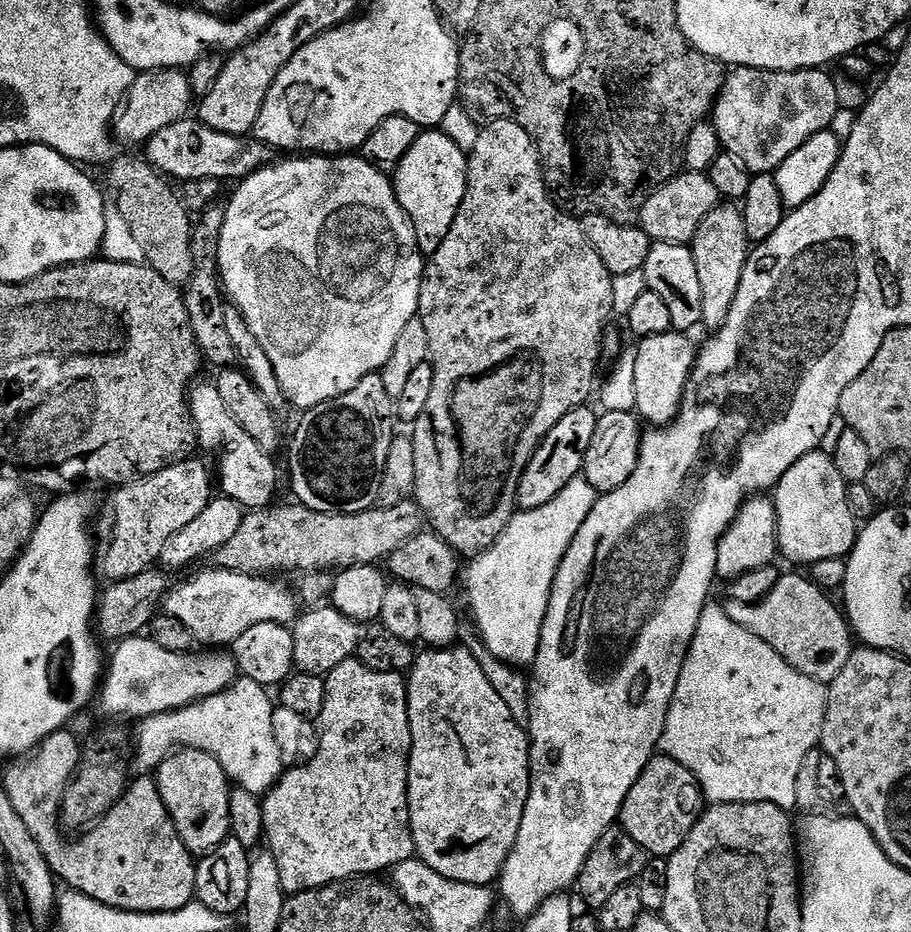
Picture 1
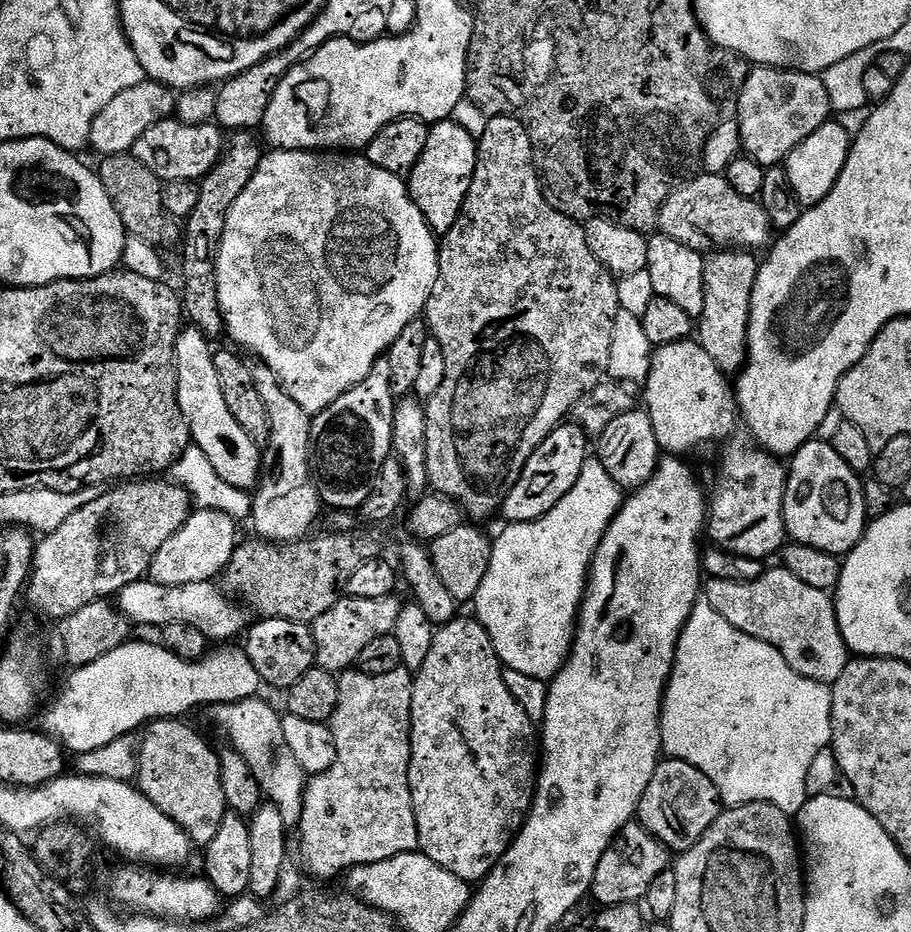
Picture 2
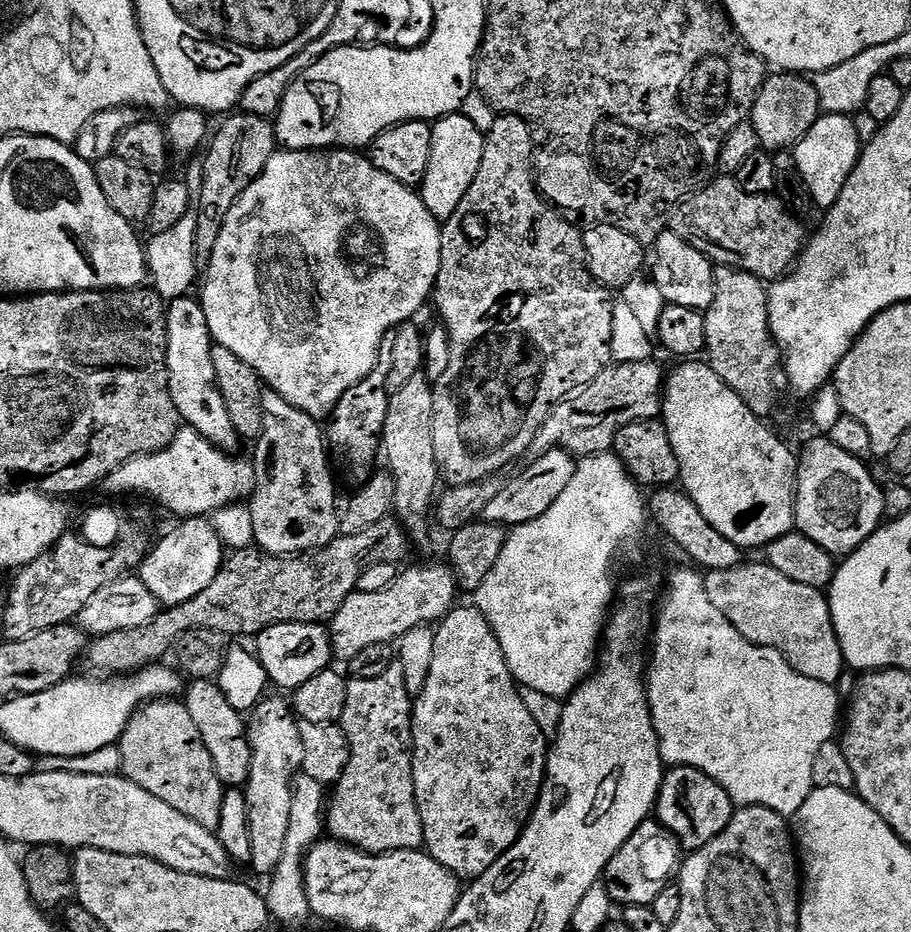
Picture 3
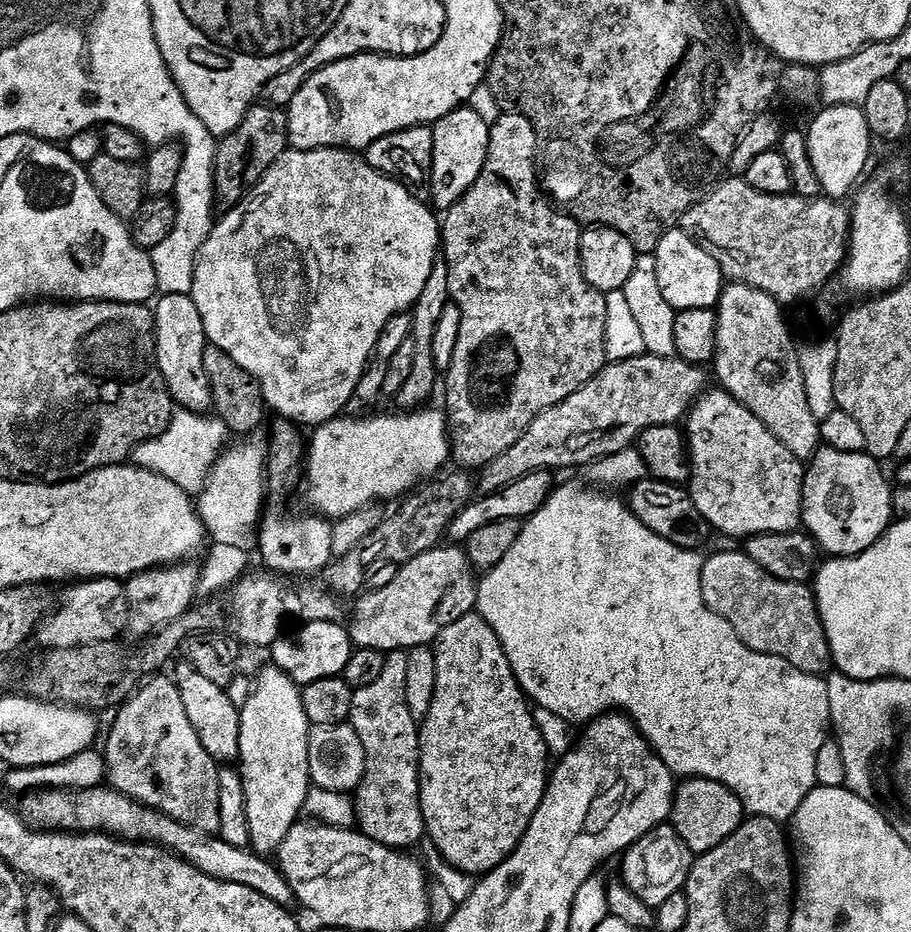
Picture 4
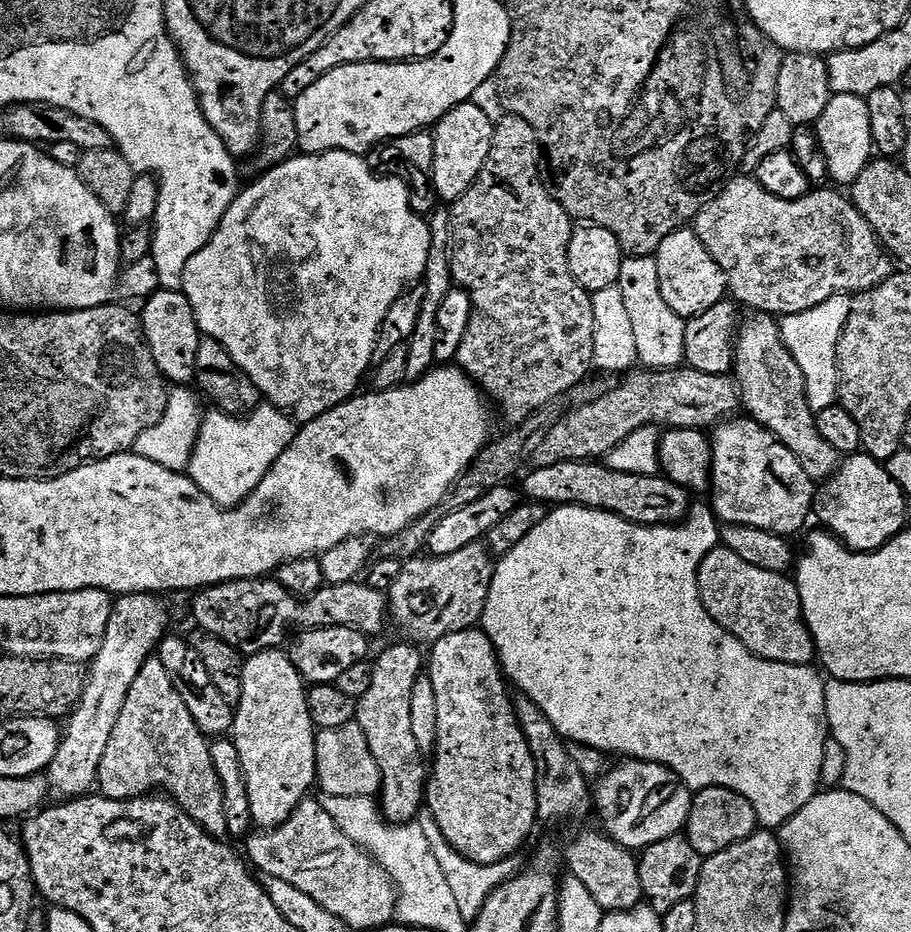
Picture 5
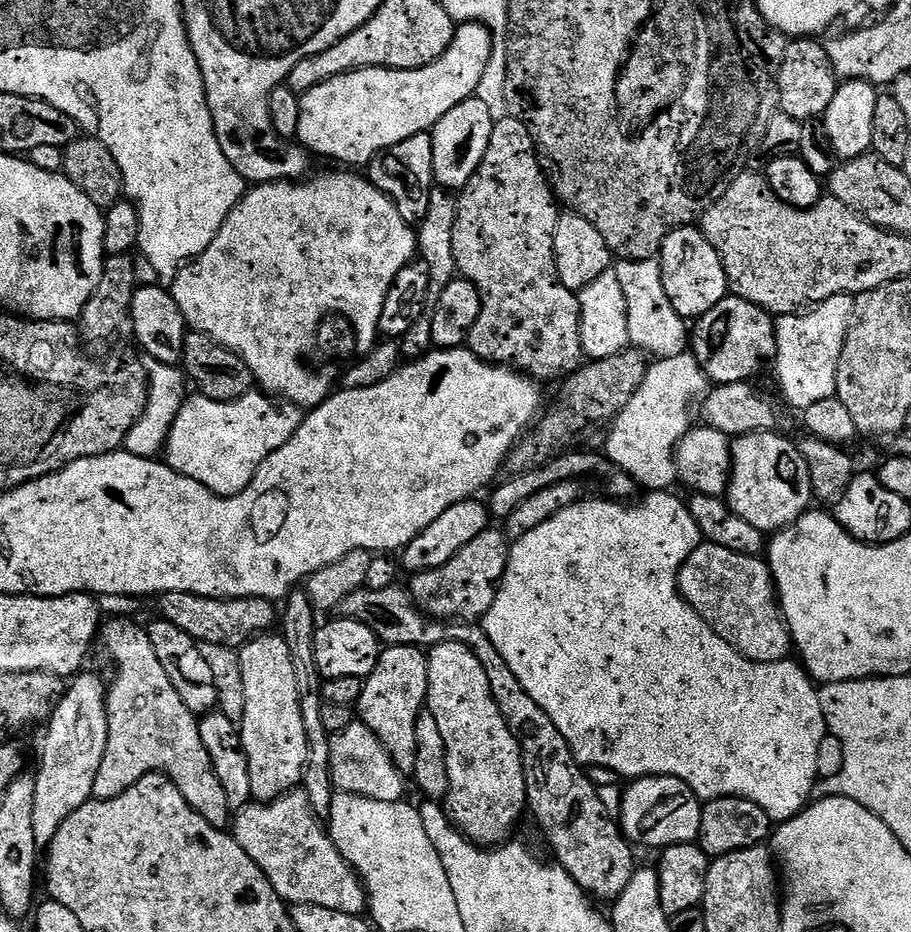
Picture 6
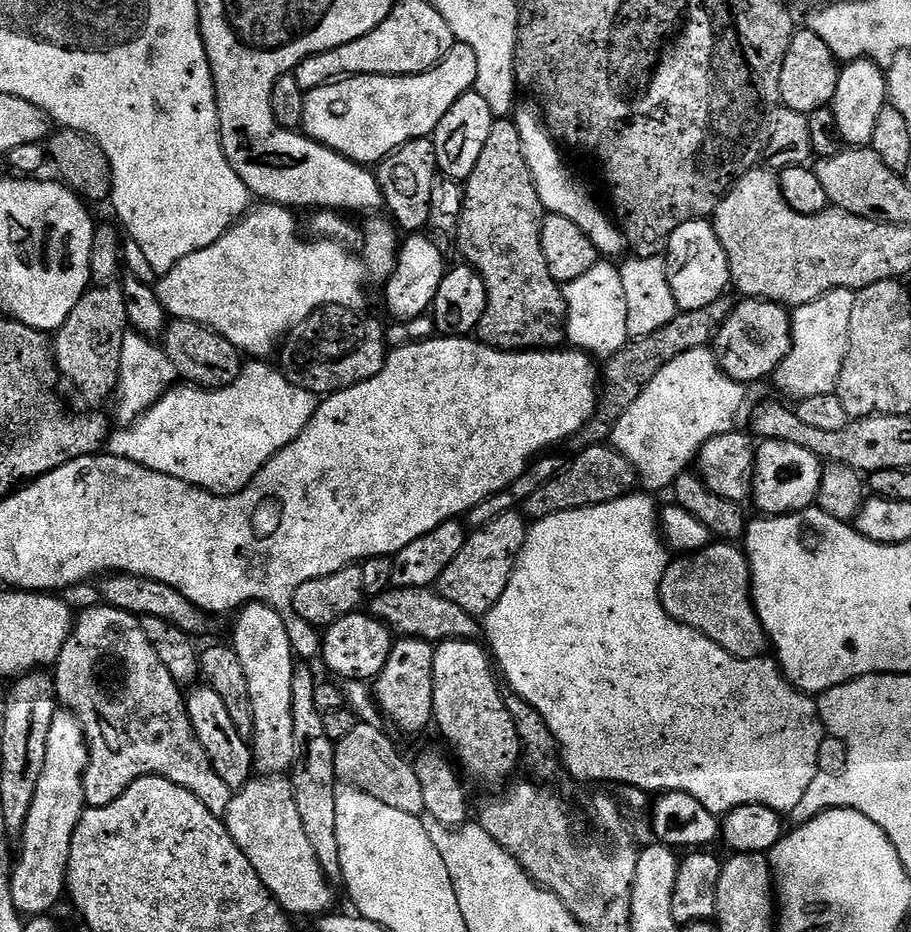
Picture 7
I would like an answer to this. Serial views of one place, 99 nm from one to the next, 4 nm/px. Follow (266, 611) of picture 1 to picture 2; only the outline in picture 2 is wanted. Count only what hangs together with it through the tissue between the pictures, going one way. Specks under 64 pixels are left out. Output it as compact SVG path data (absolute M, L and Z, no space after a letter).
M145 578L118 593L118 607L120 613L136 626L145 624L148 628L163 630L174 622L186 622L186 626L202 630L210 642L232 642L240 631L241 635L249 627L250 620L244 617L245 609L223 587L216 586L210 580L194 582L190 586L162 586Z

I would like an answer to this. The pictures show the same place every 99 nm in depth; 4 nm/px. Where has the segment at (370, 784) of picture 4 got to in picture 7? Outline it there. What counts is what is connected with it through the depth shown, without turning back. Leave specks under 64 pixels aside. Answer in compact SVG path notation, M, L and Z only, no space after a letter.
M405 636L393 643L390 658L374 681L376 702L392 724L404 732L420 732L434 717L434 654L435 647L416 636Z

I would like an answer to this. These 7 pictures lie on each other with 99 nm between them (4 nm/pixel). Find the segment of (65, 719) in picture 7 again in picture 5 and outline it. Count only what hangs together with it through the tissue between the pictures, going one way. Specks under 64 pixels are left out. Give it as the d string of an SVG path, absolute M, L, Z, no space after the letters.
M136 592L132 596L119 597L112 605L110 622L106 622L106 638L102 638L102 646L98 654L90 662L86 672L86 683L82 698L76 703L62 728L60 745L54 754L52 764L46 769L49 793L57 801L75 800L93 791L97 783L96 775L102 762L102 754L106 754L106 746L110 742L110 734L114 734L114 722L118 722L118 714L122 714L122 706L126 706L126 694L130 694L130 686L134 686L134 678L142 670L147 660L153 659L154 653L164 641L168 628L168 608L159 595L150 592Z

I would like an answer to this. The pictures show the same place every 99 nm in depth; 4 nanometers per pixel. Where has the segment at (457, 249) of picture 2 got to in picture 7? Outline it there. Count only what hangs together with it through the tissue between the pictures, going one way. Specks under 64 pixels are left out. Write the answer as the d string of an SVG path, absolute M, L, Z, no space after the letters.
M493 119L490 138L486 138L486 146L482 149L482 158L478 158L474 174L470 174L464 184L464 205L454 239L460 243L463 263L469 264L480 275L482 282L486 282L488 305L478 329L478 339L491 348L499 348L501 352L556 350L566 340L568 307L561 285L550 278L546 254L542 254L545 215L546 209L538 198L530 166L526 166L526 154L522 154L522 138L518 134L515 119Z

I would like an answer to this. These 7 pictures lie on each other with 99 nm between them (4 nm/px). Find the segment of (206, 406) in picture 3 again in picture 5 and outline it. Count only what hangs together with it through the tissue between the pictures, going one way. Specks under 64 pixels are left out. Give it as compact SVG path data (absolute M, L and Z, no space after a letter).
M157 290L153 296L143 301L142 323L144 337L154 354L154 362L165 381L172 386L188 386L196 379L196 359L202 333L194 318L194 310L184 297L183 291L165 292Z

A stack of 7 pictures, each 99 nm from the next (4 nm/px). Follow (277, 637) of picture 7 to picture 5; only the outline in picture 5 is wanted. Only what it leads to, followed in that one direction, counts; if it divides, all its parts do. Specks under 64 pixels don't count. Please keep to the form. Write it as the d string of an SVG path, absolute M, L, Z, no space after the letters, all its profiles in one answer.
M287 651L253 652L245 659L244 673L242 674L242 694L240 695L240 703L235 705L235 710L236 717L232 723L230 739L234 742L234 746L238 746L238 758L242 762L242 770L246 774L246 794L250 794L250 814L252 815L253 825L260 830L277 828L282 826L282 822L286 822L290 818L290 814L294 814L296 807L309 795L308 787L313 787L316 784L316 734L318 730L313 726L308 713L306 681L294 666L294 662L288 656Z

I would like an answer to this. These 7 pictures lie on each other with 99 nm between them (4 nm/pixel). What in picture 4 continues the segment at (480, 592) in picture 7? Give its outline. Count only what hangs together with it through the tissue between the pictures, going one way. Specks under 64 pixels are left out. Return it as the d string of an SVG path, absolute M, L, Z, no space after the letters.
M437 546L418 554L409 564L397 567L394 582L390 586L368 590L355 601L356 609L350 612L352 624L352 642L356 648L373 648L382 653L403 652L414 648L426 648L435 645L436 640L458 618L473 615L476 606L478 576L468 560L467 551L460 546Z

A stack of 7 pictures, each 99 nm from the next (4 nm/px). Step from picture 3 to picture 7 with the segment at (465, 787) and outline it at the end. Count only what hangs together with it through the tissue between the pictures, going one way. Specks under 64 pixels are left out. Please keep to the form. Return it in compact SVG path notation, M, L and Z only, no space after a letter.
M447 640L435 645L434 654L434 717L435 727L440 727L442 735L448 739L450 747L456 751L455 759L465 773L469 772L484 784L503 785L508 775L522 764L522 749L514 718L510 718L505 693L500 693L496 680L492 677L494 660L483 643L475 640Z

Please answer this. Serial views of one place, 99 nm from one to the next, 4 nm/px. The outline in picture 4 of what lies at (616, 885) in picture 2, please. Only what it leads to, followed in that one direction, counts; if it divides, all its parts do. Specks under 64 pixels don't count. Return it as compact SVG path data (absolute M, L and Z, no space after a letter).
M665 822L650 830L650 834L638 838L638 842L634 842L628 851L623 853L620 862L618 876L623 884L646 906L660 910L667 905L670 897L687 889L694 863L694 853L686 846L686 842L682 842L682 838L671 823Z

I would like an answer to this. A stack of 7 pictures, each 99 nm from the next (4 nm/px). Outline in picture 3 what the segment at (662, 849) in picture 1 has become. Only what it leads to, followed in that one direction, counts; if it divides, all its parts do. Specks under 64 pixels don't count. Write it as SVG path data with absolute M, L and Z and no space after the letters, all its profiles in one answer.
M673 767L665 771L654 816L662 826L666 826L666 830L670 830L670 834L674 834L681 849L696 852L706 846L706 842L714 842L714 838L718 838L718 834L722 834L722 830L730 826L733 811L730 794L726 794L726 790L722 790L722 786L714 782L714 778L693 768Z

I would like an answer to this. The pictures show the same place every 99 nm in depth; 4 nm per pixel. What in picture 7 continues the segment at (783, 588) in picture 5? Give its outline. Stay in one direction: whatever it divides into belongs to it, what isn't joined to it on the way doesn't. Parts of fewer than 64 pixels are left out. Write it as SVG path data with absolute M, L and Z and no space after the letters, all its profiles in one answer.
M713 542L701 552L684 554L673 559L662 578L660 601L666 614L670 614L670 618L674 618L679 624L685 624L706 634L706 638L722 646L722 650L743 660L749 660L765 655L770 641L756 612L756 605L752 603L752 572L748 568L747 555L742 554L741 549L739 552L736 547L732 542Z

